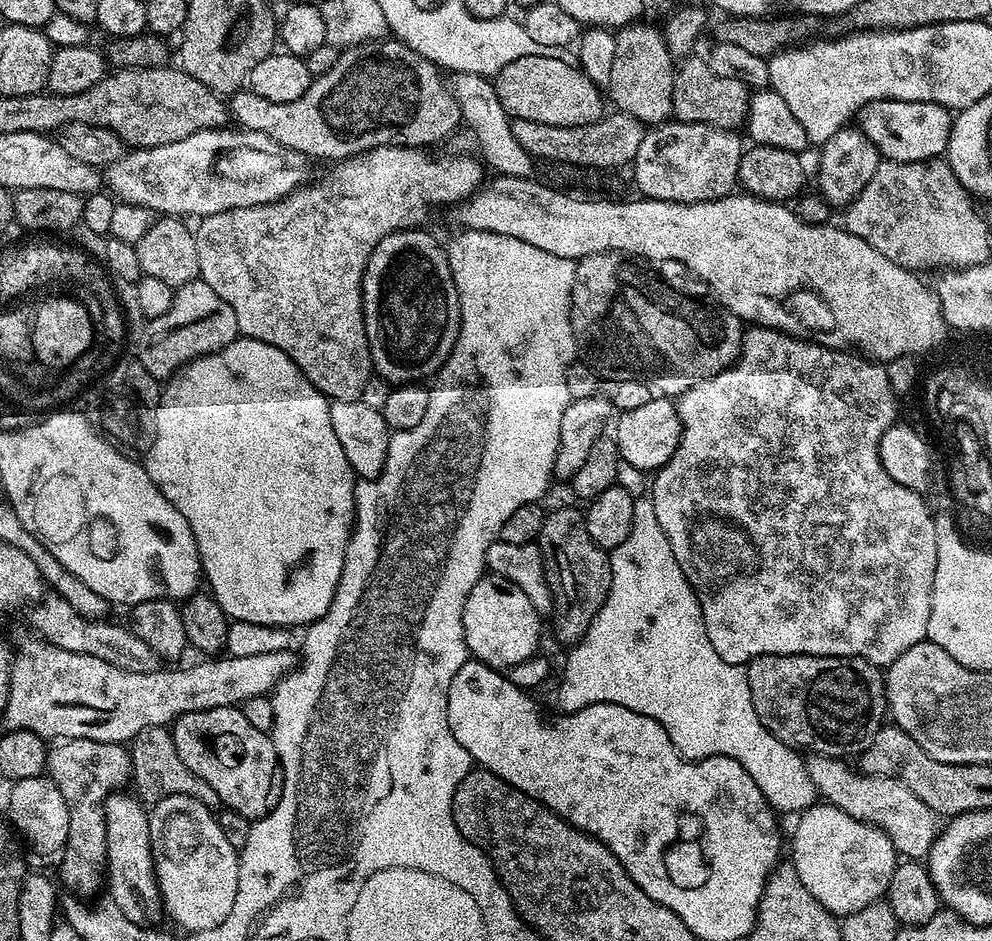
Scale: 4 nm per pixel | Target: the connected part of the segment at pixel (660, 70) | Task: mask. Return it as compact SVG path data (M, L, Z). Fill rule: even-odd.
M648 22L627 24L615 33L616 45L614 51L614 66L611 67L609 84L606 87L606 96L612 100L617 109L634 118L638 118L645 126L659 126L672 116L672 78L674 75L674 57L666 46L664 33L659 27Z

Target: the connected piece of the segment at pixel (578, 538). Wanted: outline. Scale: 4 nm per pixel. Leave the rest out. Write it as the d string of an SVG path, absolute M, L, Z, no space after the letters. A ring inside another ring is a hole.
M560 508L557 512L549 511L544 518L539 543L551 559L552 556L556 559L560 567L560 580L564 583L564 592L568 597L564 600L564 612L555 613L556 636L564 646L571 646L583 638L598 610L602 610L606 594L610 594L612 561L609 553L598 547L594 538L590 538L590 530L586 530L581 509Z

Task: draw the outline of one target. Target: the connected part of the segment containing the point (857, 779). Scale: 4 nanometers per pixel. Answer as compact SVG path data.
M812 754L807 757L806 763L810 774L810 782L814 782L821 801L831 804L833 808L842 810L846 814L850 814L855 820L864 820L867 824L872 824L874 827L888 833L892 845L896 847L896 851L901 857L917 862L923 861L927 857L928 851L934 846L938 835L938 824L936 828L938 817L935 812L930 810L930 806L926 806L926 802L922 802L922 798L910 794L910 790L906 790L906 786L902 786L902 782L894 782L894 778L866 776L853 765L852 769L848 765L851 763L847 759L835 756Z

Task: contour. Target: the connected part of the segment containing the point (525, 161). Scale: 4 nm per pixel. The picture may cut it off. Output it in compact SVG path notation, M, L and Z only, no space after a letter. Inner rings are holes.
M454 72L450 76L450 87L452 96L460 104L461 121L472 127L472 132L476 135L477 142L480 143L481 153L479 152L479 155L486 161L487 167L496 168L492 170L502 176L531 177L533 157L529 156L526 150L522 150L518 138L514 138L512 120L500 104L493 81L487 76L469 72Z

